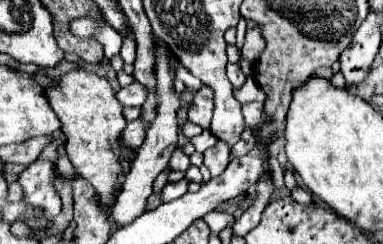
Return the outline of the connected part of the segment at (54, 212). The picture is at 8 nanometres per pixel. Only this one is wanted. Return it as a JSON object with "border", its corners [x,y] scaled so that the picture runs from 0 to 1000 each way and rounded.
{"border":[[[115,648],[89,656],[52,713],[47,738],[63,770],[63,828],[110,852],[125,893],[151,885],[162,861],[162,828],[141,762],[141,738],[146,738],[146,672]]]}

